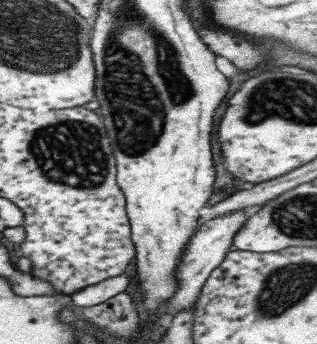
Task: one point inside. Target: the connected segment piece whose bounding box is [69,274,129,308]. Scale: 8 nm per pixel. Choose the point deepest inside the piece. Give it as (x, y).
(89, 296)

